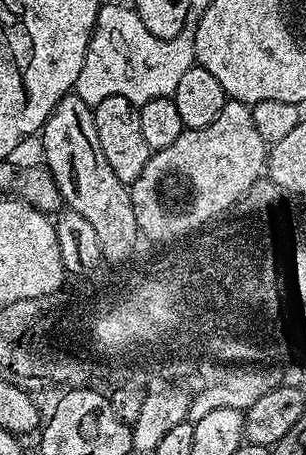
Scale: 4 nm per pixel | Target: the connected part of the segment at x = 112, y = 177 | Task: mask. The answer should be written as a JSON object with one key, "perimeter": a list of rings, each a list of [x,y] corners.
{"perimeter":[[[70,92],[66,94],[64,97],[61,98],[59,104],[56,105],[56,108],[53,110],[53,114],[51,115],[51,117],[49,117],[42,126],[39,134],[39,139],[40,138],[41,144],[43,146],[43,154],[45,156],[45,159],[43,160],[46,169],[49,171],[50,174],[53,175],[53,179],[56,180],[57,190],[61,194],[62,201],[66,204],[66,207],[68,209],[73,210],[79,216],[83,216],[83,218],[87,220],[89,224],[91,224],[91,228],[93,228],[95,231],[95,236],[98,237],[99,250],[102,259],[107,264],[109,262],[111,264],[119,264],[115,266],[121,266],[121,263],[127,261],[134,254],[139,240],[141,241],[141,233],[138,228],[137,221],[135,220],[135,210],[134,206],[131,204],[128,185],[119,180],[119,176],[117,176],[115,172],[112,171],[111,164],[108,163],[107,156],[104,155],[103,148],[100,147],[99,136],[98,133],[95,131],[92,107],[88,106],[88,104],[83,102],[83,100],[81,100],[81,98],[76,93]]]}

